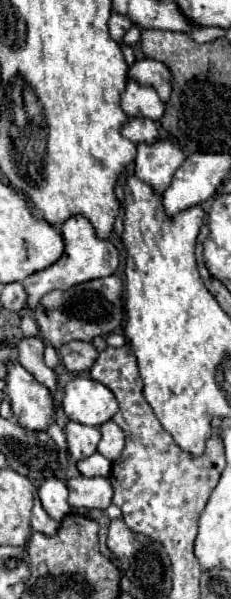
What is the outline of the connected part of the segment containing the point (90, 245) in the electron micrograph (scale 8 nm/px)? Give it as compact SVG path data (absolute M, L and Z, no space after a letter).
M74 215L62 225L62 239L64 239L62 257L54 265L50 265L48 269L38 271L38 273L34 273L34 275L30 275L22 281L22 287L26 289L26 295L28 295L26 297L26 307L28 309L36 309L38 301L54 289L70 289L78 283L86 283L86 281L92 281L92 279L98 279L98 277L108 277L118 267L116 247L110 241L104 241L104 239L96 237L94 227L82 215Z

